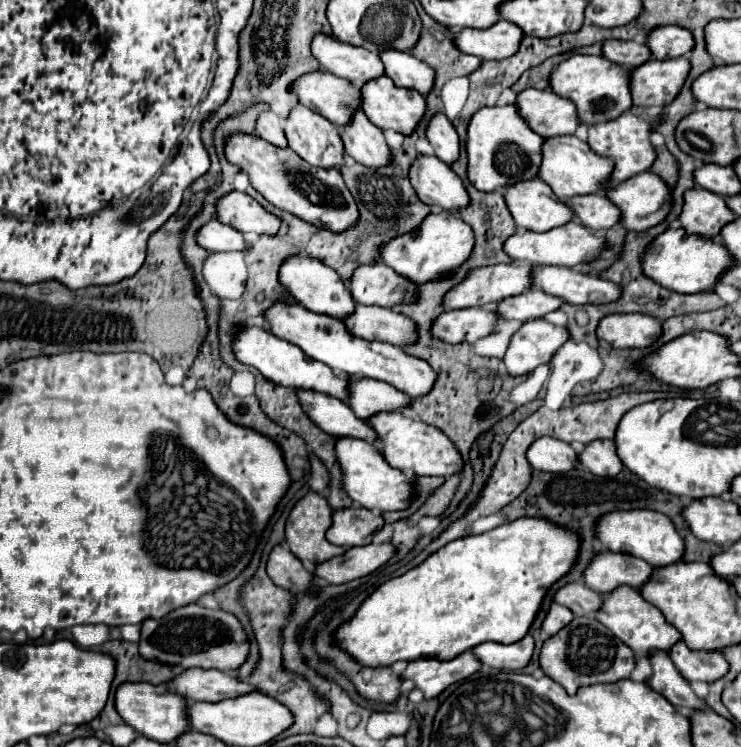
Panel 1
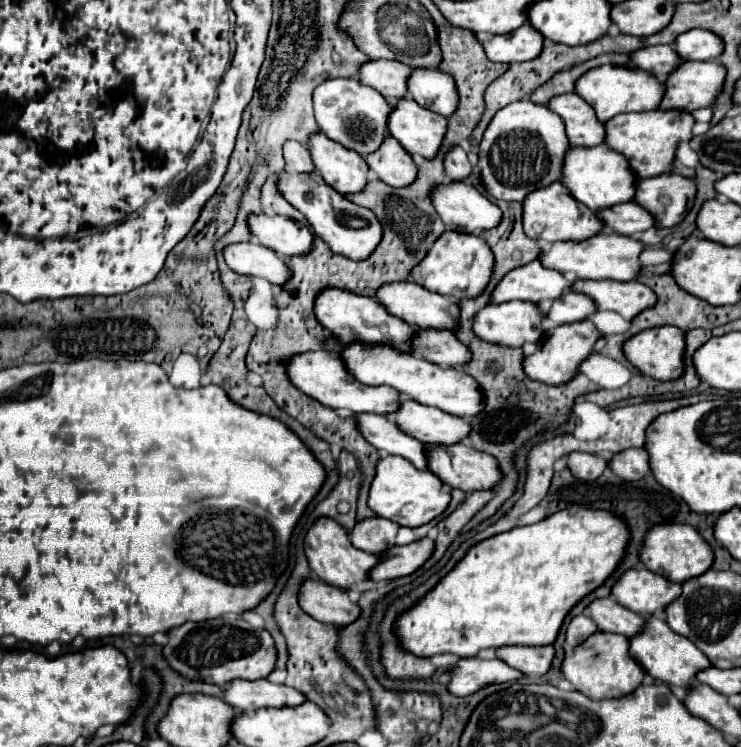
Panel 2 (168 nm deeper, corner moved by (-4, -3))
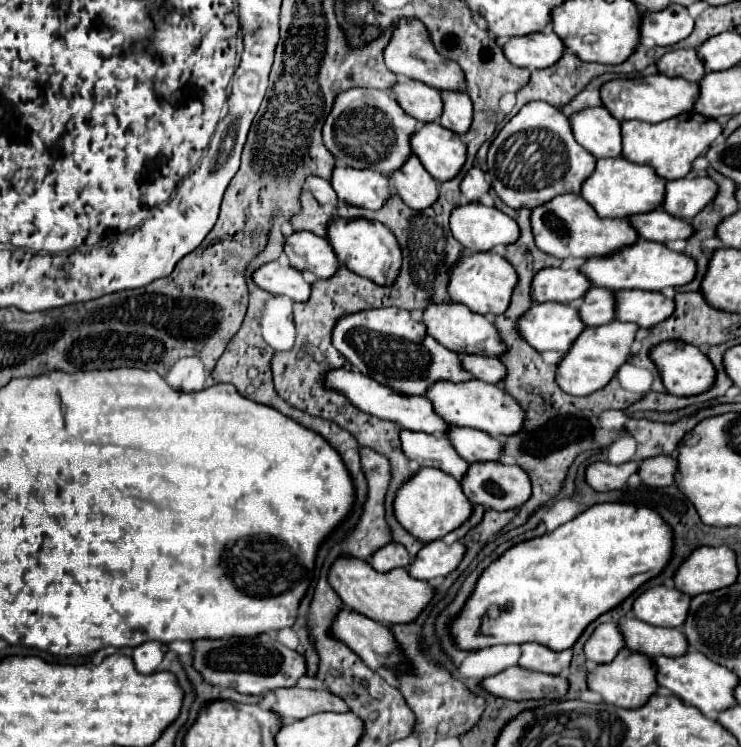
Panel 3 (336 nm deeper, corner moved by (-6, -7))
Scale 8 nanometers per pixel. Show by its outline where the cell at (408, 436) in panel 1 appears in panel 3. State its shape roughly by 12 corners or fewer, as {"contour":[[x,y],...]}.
{"contour":[[471,463],[459,485],[471,503],[521,507],[531,481],[517,465]]}

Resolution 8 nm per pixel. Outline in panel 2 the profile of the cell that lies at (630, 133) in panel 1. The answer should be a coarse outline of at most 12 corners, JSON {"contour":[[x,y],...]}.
{"contour":[[675,109],[623,113],[605,143],[641,179],[671,171],[695,119]]}

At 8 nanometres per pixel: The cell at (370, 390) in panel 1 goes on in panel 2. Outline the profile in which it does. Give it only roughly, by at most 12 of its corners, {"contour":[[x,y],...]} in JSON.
{"contour":[[409,399],[393,413],[405,433],[429,445],[455,445],[467,419]]}

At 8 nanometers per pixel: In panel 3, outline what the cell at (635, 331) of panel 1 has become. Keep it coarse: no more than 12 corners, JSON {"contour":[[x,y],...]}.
{"contour":[[681,341],[651,347],[671,395],[699,395],[715,369],[699,347]]}

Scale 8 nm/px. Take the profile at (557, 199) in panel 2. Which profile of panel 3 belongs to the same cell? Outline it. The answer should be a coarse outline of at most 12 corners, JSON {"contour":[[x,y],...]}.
{"contour":[[581,195],[531,211],[537,247],[557,259],[609,255],[637,241]]}

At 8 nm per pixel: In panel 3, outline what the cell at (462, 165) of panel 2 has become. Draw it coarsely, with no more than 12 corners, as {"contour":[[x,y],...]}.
{"contour":[[471,167],[461,181],[467,201],[489,191],[489,181],[479,167]]}

